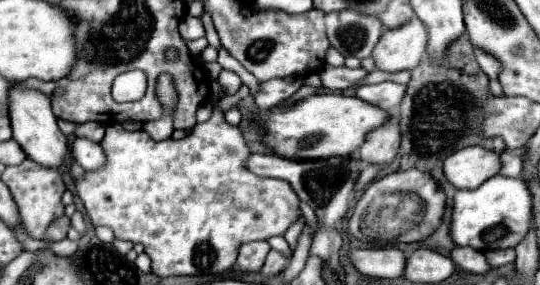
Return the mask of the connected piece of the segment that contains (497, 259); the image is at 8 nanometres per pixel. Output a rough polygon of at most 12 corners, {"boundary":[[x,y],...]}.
{"boundary":[[513,249],[487,251],[493,267],[507,265],[515,259]]}

